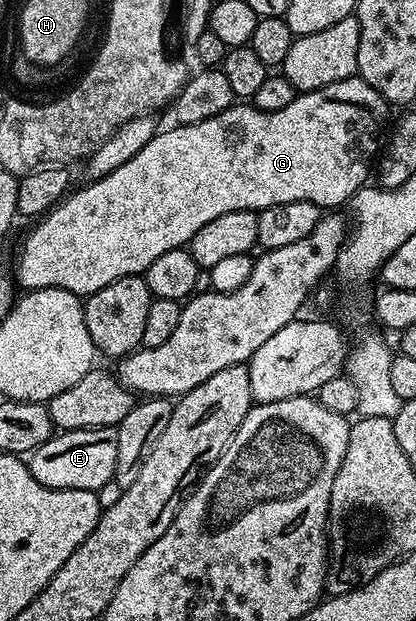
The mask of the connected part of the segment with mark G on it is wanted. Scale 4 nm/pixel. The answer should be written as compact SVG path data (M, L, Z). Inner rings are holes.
M355 77L336 81L332 85L321 87L315 91L303 91L295 94L292 105L288 105L285 109L276 109L276 113L264 113L249 102L238 101L233 107L224 109L224 113L216 113L216 117L208 117L208 121L170 125L167 131L159 130L152 137L152 141L148 141L148 145L144 145L144 149L140 149L140 153L136 153L136 157L132 157L132 161L124 161L124 165L112 169L112 173L108 173L104 178L87 182L87 187L67 194L57 207L47 211L35 222L38 224L27 233L26 240L22 243L22 252L18 255L17 286L31 291L39 291L45 287L62 287L73 295L88 297L92 293L104 289L104 285L112 285L112 281L116 281L120 277L142 275L150 268L152 261L156 261L156 257L177 247L185 248L196 233L196 229L208 225L208 221L214 220L215 217L224 217L224 213L236 213L237 211L257 213L268 205L280 205L288 201L312 201L323 209L338 209L341 203L342 206L349 204L350 198L362 187L367 186L369 179L366 178L369 175L371 178L372 164L379 154L380 140L383 138L384 128L387 126L386 110L388 110L386 98L380 93L376 93L376 89L372 89L372 85L368 85L360 77Z

